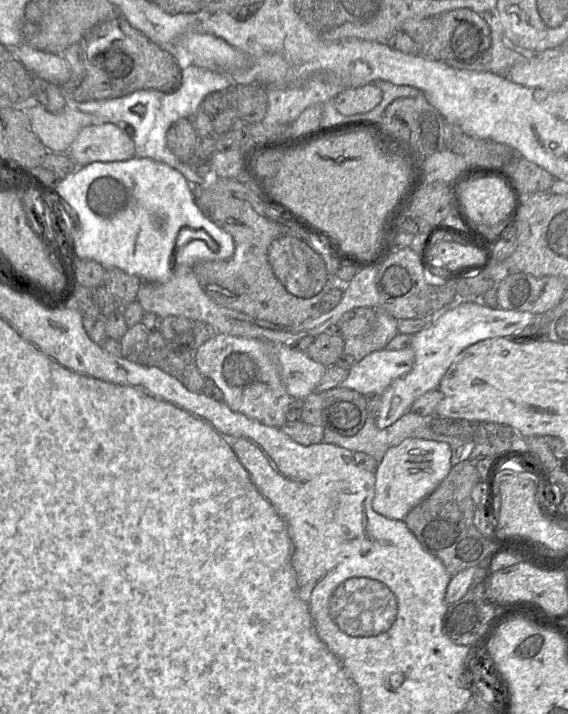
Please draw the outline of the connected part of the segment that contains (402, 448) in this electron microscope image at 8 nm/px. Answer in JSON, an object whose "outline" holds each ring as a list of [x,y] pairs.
{"outline":[[[408,438],[390,448],[375,471],[374,511],[392,520],[404,520],[447,477],[452,469],[451,455],[447,443],[418,438]]]}

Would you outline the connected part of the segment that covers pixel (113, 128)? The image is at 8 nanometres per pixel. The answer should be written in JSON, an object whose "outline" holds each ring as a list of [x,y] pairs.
{"outline":[[[96,123],[82,129],[68,155],[78,167],[94,162],[125,161],[135,156],[133,140],[117,125]]]}

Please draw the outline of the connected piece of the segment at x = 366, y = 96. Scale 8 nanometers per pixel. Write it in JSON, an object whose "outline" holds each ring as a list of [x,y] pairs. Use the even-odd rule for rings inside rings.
{"outline":[[[367,84],[356,88],[347,88],[333,99],[333,104],[338,112],[349,116],[370,112],[381,102],[381,99],[381,89]]]}

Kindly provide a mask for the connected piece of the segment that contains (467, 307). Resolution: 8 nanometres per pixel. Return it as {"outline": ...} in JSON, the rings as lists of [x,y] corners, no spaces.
{"outline":[[[464,301],[456,307],[447,307],[439,313],[433,323],[413,335],[411,348],[415,353],[413,368],[396,379],[381,395],[376,415],[376,426],[384,429],[410,411],[414,401],[439,383],[455,358],[466,348],[480,341],[503,337],[510,338],[537,321],[538,315],[531,312],[490,308],[479,301]]]}

